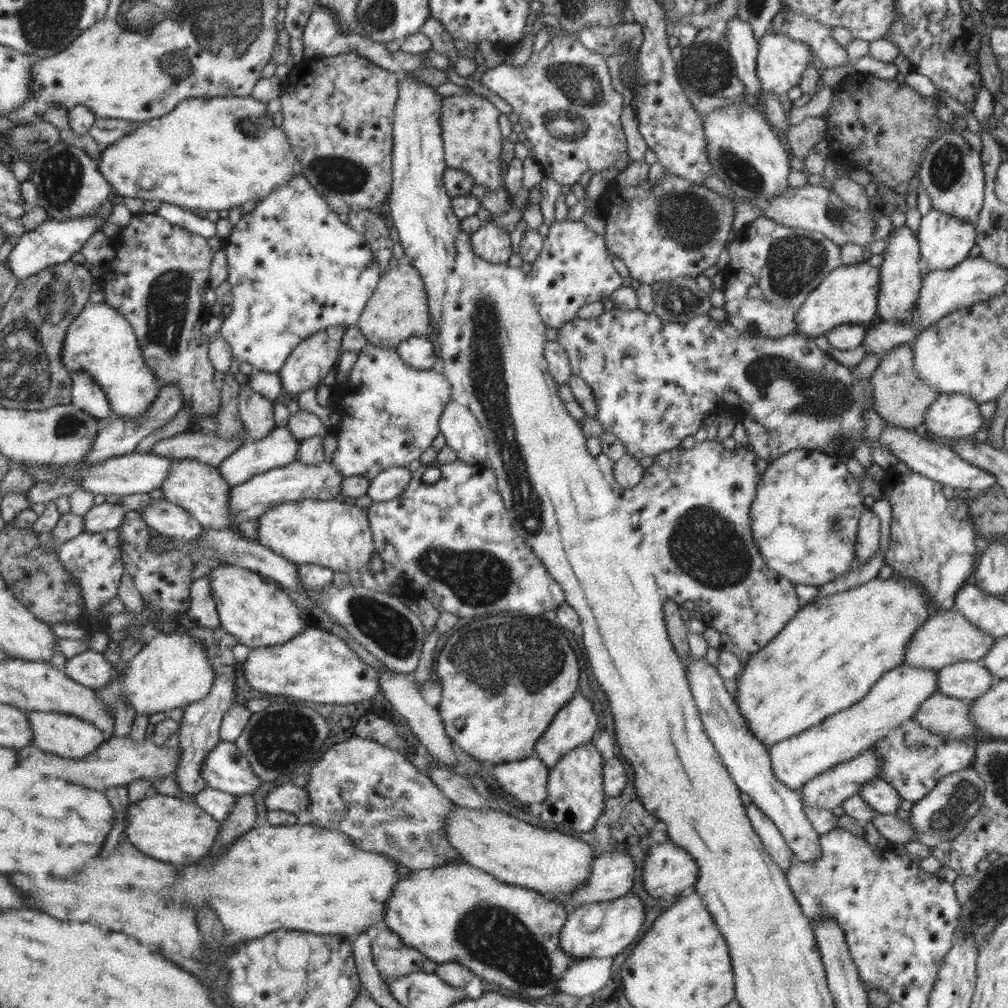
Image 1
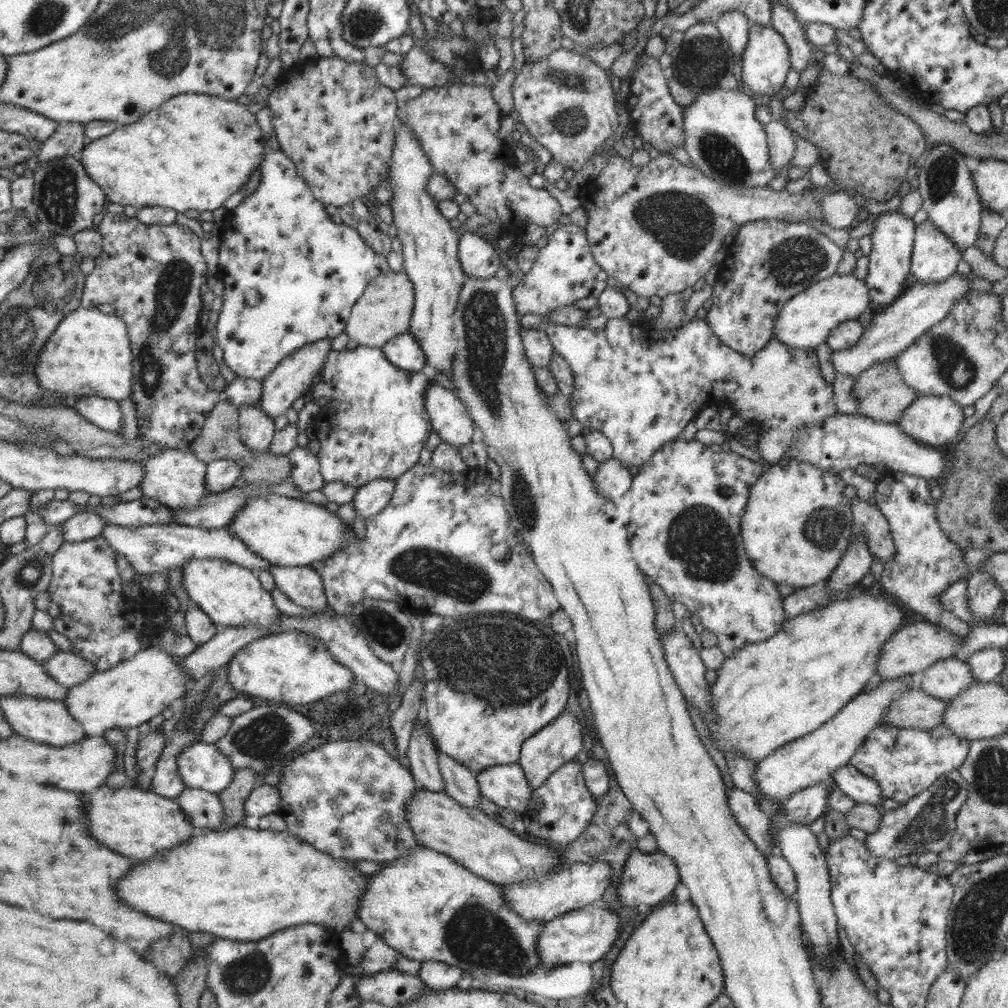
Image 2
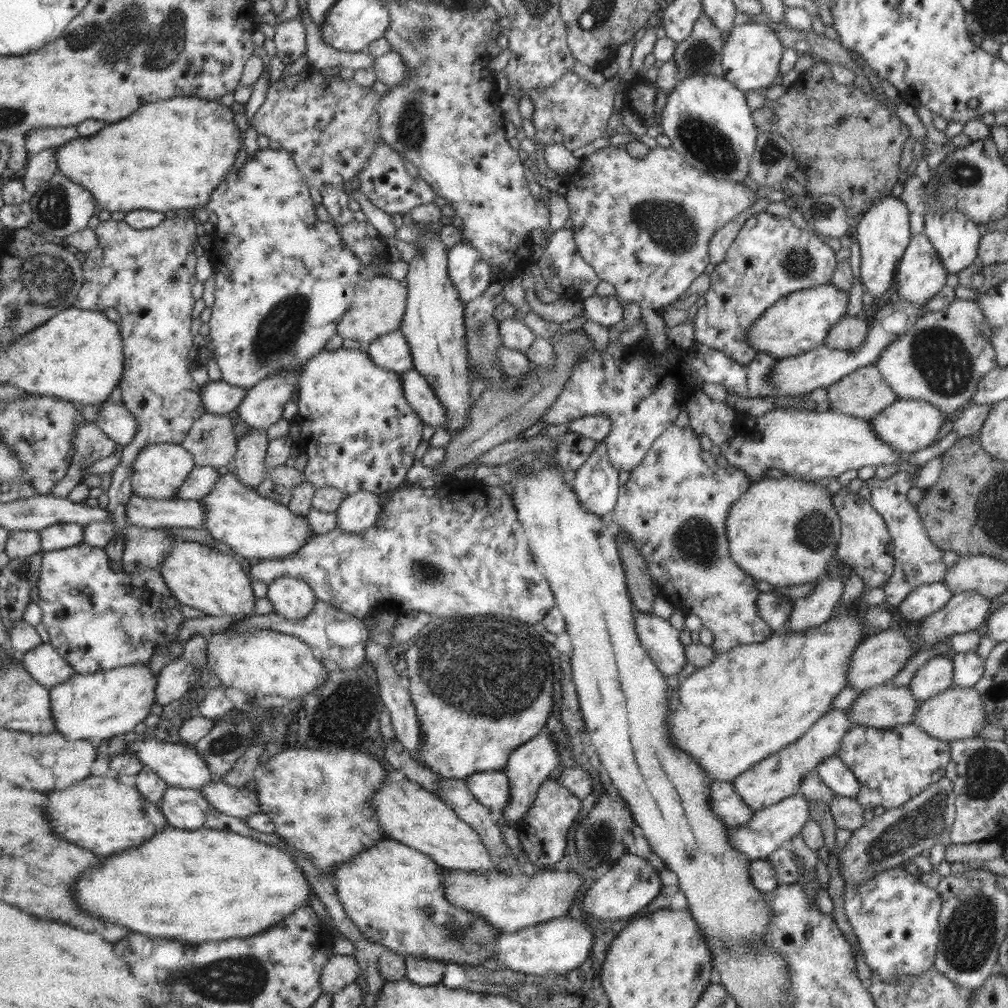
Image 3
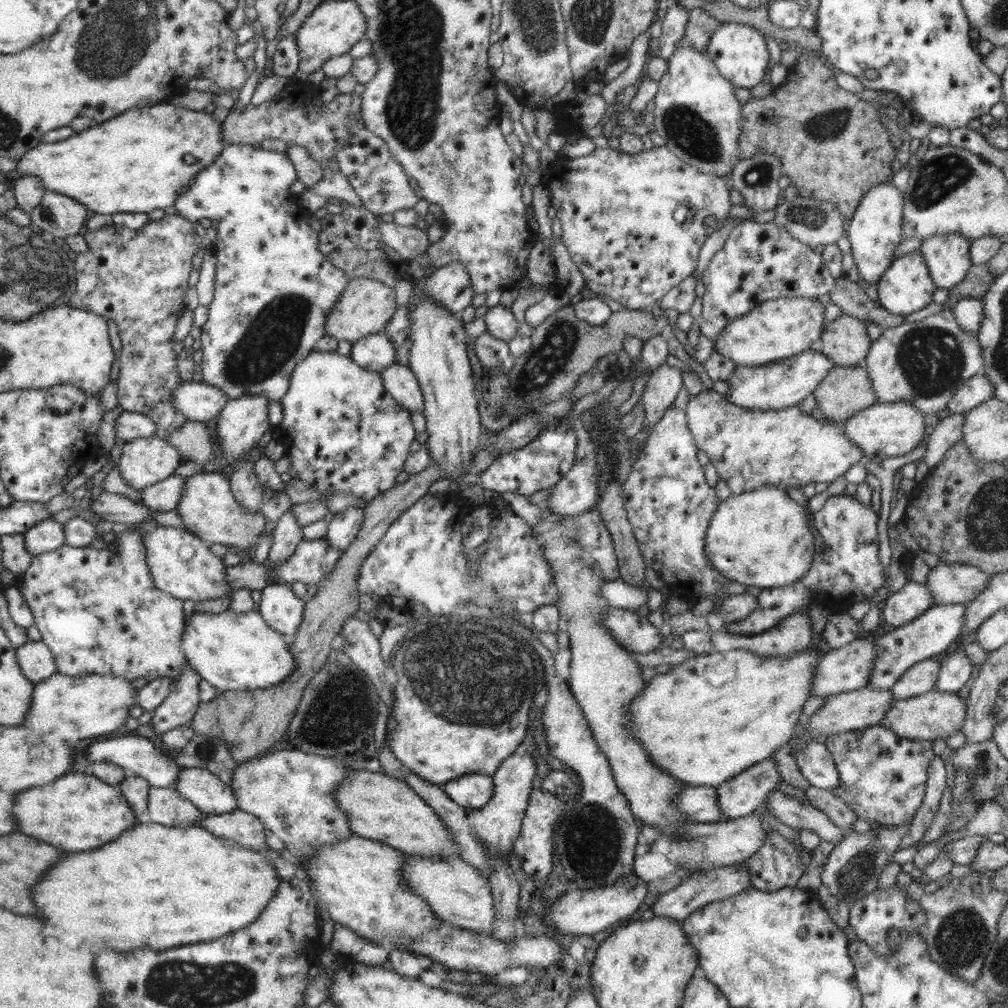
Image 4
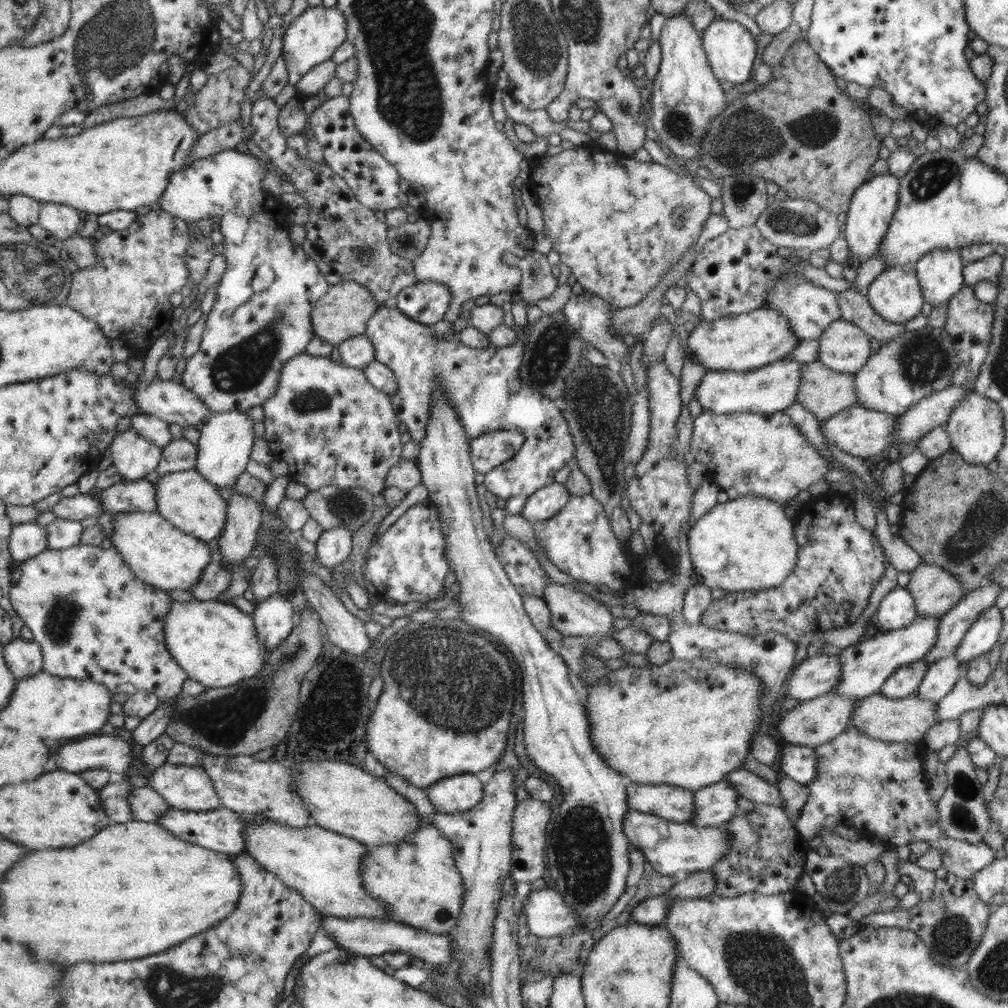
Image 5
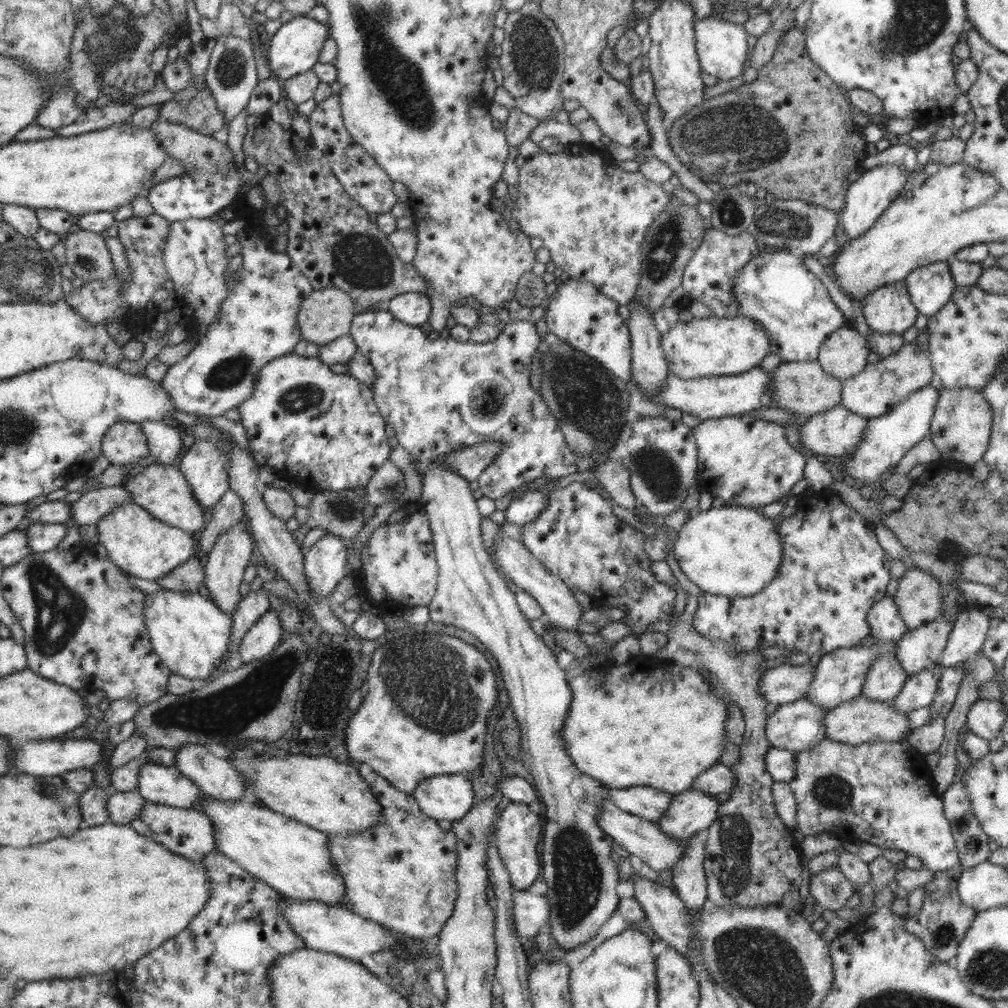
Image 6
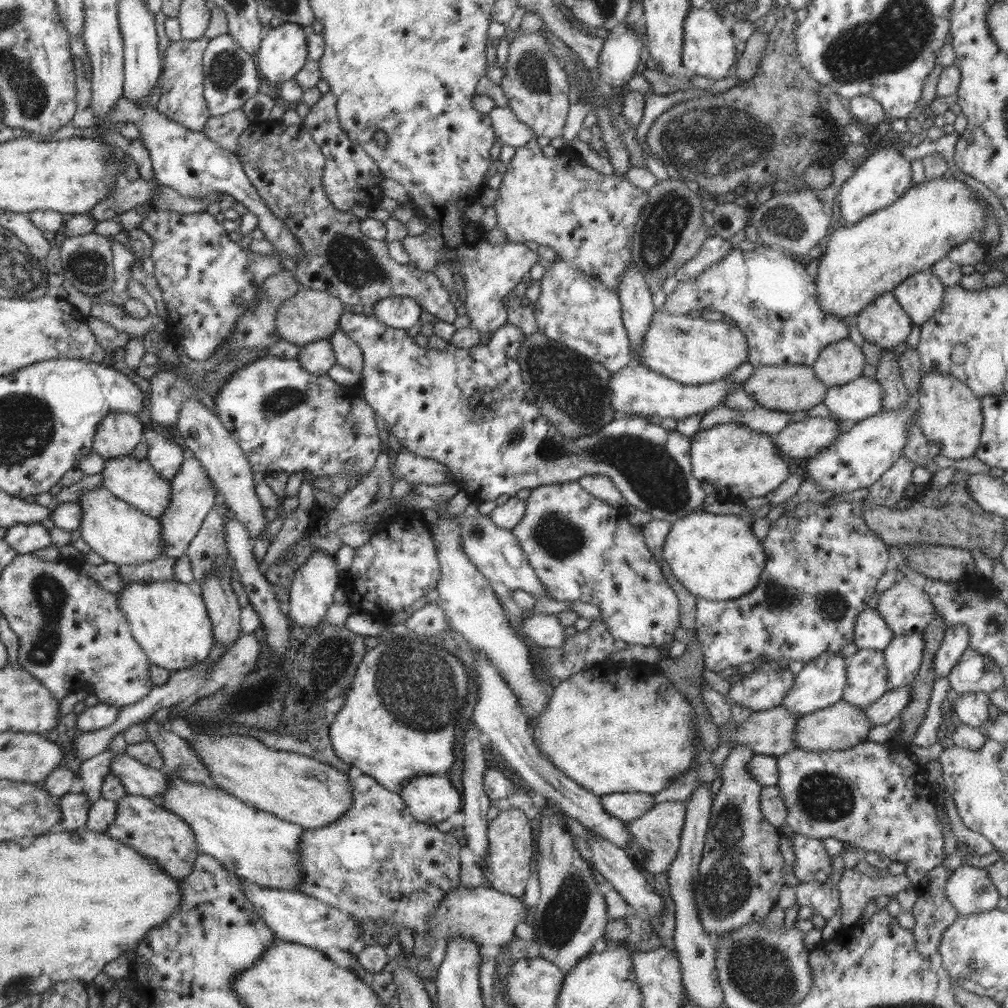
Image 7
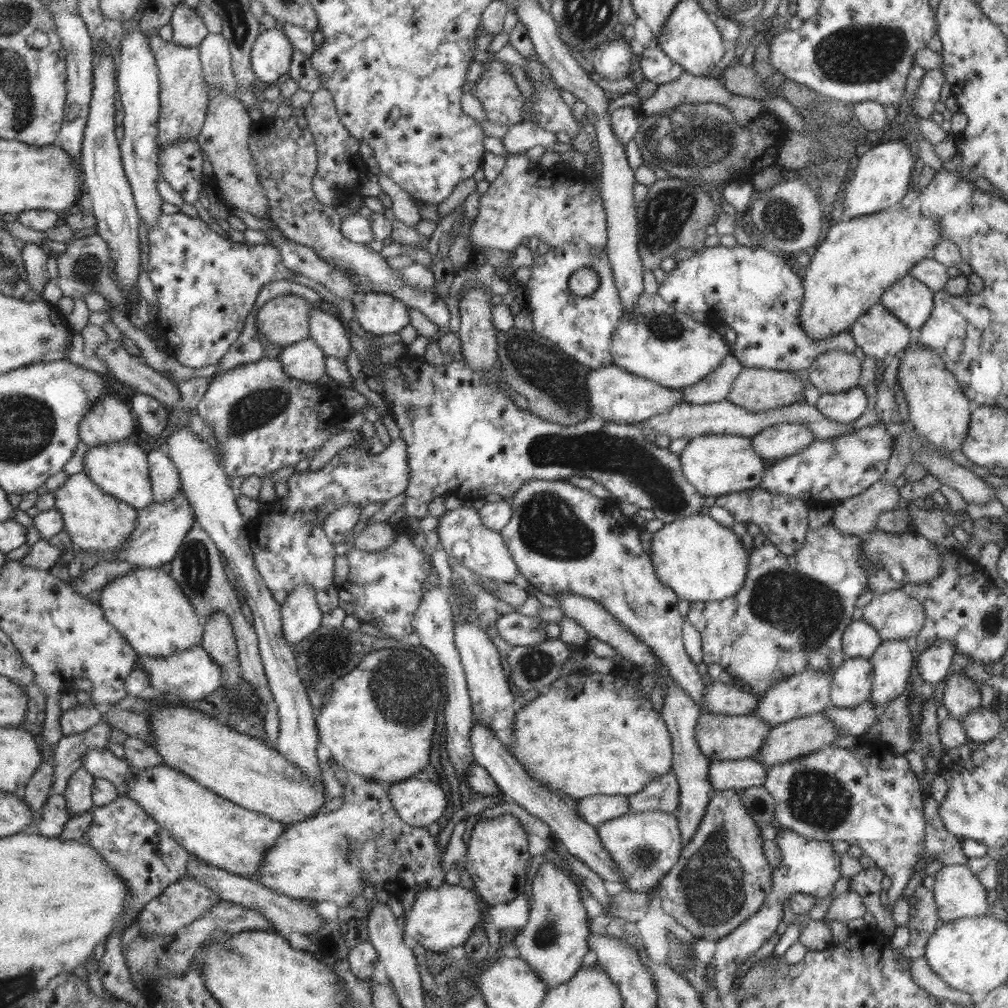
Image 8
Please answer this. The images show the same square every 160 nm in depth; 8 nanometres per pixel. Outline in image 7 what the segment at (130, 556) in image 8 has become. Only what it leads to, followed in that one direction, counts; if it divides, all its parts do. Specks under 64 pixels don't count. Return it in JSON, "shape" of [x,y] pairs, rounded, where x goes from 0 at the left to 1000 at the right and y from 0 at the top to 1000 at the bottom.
{"shape":[[[183,445],[181,462],[170,476],[169,498],[166,505],[163,505],[162,511],[156,514],[160,520],[160,532],[164,540],[163,551],[178,554],[185,548],[188,537],[193,534],[202,515],[214,500],[217,489],[204,465],[187,445]]]}

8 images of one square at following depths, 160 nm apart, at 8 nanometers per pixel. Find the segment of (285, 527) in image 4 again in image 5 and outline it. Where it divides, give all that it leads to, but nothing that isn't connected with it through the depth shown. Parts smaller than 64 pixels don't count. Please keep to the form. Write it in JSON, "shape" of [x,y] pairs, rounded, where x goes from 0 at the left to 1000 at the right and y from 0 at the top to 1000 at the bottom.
{"shape":[[[263,551],[261,554],[251,558],[251,569],[249,571],[248,585],[252,588],[254,602],[259,596],[274,589],[277,585],[276,566],[274,565],[274,555],[272,551]]]}

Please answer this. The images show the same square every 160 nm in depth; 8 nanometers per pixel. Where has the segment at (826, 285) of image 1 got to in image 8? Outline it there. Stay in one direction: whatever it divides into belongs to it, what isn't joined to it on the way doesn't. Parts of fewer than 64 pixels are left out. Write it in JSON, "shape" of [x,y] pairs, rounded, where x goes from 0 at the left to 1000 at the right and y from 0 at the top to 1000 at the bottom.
{"shape":[[[637,291],[633,295],[632,303],[626,311],[619,311],[614,315],[610,328],[606,335],[607,362],[611,362],[625,371],[642,375],[663,386],[677,386],[690,382],[698,374],[701,374],[725,351],[724,343],[710,330],[706,323],[700,320],[688,318],[685,313],[674,311],[667,306],[655,293]]]}

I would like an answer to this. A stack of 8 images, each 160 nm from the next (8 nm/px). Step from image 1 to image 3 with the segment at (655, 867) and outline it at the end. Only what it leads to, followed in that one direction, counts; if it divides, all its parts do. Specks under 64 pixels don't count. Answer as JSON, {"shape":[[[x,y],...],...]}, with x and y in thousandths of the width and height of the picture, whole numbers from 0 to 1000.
{"shape":[[[622,844],[613,851],[605,864],[591,869],[579,886],[577,903],[591,913],[610,915],[617,911],[626,912],[639,905],[640,900],[651,891],[657,879],[654,865],[641,854],[641,851]]]}

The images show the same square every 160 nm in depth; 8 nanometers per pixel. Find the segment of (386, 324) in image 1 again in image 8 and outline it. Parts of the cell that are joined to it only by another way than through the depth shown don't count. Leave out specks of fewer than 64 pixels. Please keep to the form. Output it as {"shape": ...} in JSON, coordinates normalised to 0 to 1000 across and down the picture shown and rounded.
{"shape":[[[281,292],[252,307],[252,325],[268,339],[289,342],[307,334],[307,310],[313,305],[300,294]]]}

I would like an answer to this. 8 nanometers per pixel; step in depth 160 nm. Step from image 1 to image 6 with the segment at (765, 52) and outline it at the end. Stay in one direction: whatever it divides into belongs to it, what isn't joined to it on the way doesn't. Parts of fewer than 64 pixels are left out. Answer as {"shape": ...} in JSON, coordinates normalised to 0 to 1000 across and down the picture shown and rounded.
{"shape":[[[708,16],[689,21],[690,52],[695,71],[709,75],[713,79],[724,79],[737,73],[738,62],[742,60],[743,34],[734,23],[710,18]]]}

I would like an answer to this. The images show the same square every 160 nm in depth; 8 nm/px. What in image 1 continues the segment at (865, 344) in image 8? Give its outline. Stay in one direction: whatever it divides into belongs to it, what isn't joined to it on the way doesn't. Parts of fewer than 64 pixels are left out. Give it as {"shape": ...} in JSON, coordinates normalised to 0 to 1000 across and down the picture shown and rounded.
{"shape":[[[928,206],[914,215],[910,234],[912,252],[915,260],[918,260],[916,268],[920,270],[938,268],[952,262],[962,253],[962,249],[968,243],[966,222],[956,220],[947,214],[940,214]]]}

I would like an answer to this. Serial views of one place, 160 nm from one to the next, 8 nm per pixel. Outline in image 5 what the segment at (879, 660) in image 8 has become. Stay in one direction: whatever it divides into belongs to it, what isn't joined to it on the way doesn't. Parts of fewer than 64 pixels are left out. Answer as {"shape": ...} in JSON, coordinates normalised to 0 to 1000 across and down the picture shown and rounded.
{"shape":[[[990,578],[958,588],[956,593],[938,608],[933,615],[933,625],[929,630],[929,641],[917,651],[917,658],[927,658],[947,649],[960,623],[972,613],[976,605],[988,599],[989,592],[996,585]]]}

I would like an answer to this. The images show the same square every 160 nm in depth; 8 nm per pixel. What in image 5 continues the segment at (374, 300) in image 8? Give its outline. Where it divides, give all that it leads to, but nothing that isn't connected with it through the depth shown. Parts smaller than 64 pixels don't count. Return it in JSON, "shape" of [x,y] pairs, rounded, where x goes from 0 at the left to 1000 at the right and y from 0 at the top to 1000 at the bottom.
{"shape":[[[417,280],[400,286],[394,292],[393,306],[405,315],[430,323],[445,307],[447,288],[438,280]]]}

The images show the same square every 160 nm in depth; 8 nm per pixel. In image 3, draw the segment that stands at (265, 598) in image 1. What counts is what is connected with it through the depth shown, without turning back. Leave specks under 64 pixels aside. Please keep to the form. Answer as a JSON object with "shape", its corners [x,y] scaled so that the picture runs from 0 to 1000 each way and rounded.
{"shape":[[[175,537],[158,558],[158,568],[171,592],[206,611],[254,610],[249,574],[231,552],[191,537]]]}

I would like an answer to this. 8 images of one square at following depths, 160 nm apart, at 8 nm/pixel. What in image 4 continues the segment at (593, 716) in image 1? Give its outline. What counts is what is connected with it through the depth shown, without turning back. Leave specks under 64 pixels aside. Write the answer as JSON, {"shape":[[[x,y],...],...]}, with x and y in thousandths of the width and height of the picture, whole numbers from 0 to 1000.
{"shape":[[[506,749],[504,752],[499,753],[497,760],[494,760],[492,766],[487,769],[490,777],[490,788],[486,795],[475,803],[466,803],[463,801],[454,800],[445,790],[443,786],[437,779],[429,778],[420,772],[417,772],[410,766],[404,766],[403,777],[412,785],[412,788],[416,788],[421,796],[428,800],[432,807],[439,813],[441,820],[447,825],[451,837],[455,839],[455,850],[460,855],[468,858],[470,862],[474,863],[481,871],[484,871],[486,867],[486,853],[489,851],[504,851],[506,845],[509,844],[510,836],[515,830],[517,824],[518,813],[521,809],[522,801],[524,800],[525,788],[528,784],[528,774],[531,771],[531,756],[527,749]]]}

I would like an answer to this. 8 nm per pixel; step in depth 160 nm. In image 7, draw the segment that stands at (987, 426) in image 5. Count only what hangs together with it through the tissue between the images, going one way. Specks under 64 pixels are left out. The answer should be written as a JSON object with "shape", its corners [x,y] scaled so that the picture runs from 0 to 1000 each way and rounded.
{"shape":[[[919,370],[913,376],[910,420],[923,438],[933,441],[932,450],[944,456],[956,456],[966,452],[974,431],[973,395],[949,375],[933,370]]]}

